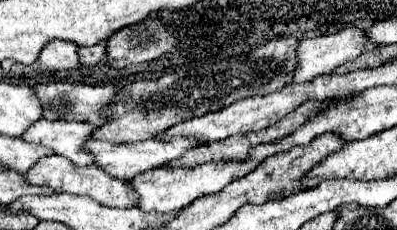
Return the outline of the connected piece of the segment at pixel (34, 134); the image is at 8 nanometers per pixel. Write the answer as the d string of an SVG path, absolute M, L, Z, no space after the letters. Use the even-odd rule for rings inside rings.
M41 119L25 131L23 139L29 143L51 147L57 155L67 157L75 165L93 165L95 161L91 153L87 153L85 143L93 137L95 129L97 127L93 123Z

